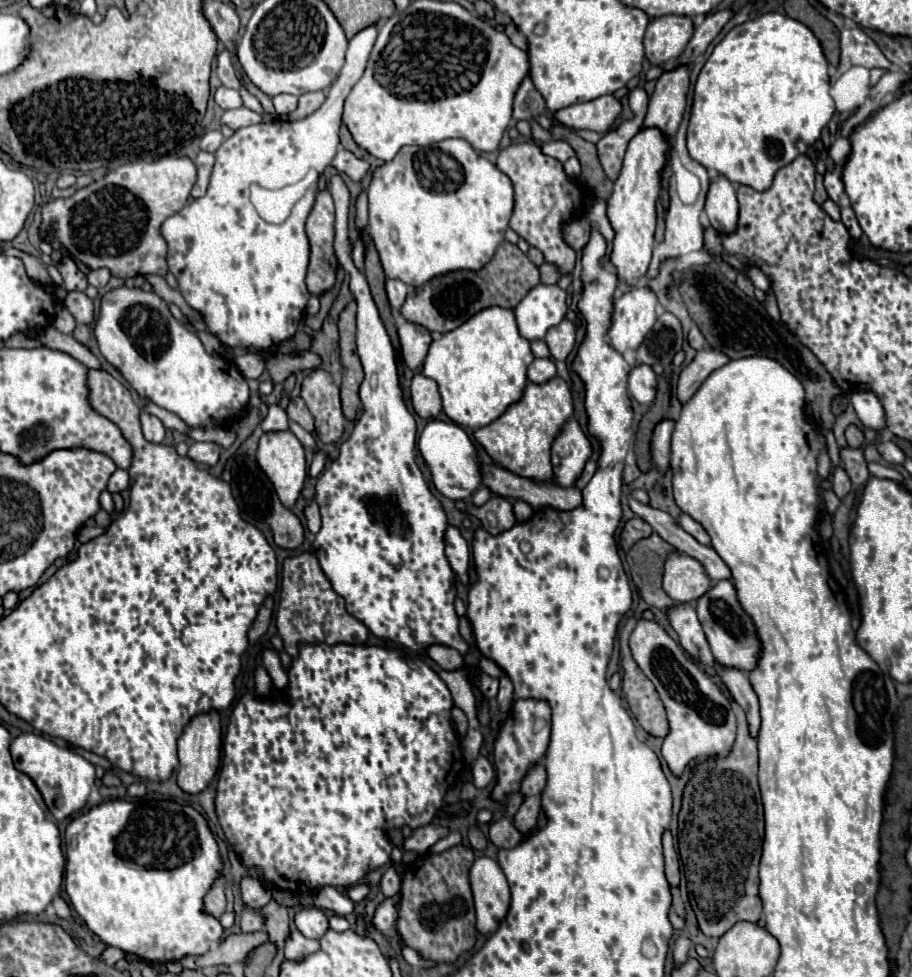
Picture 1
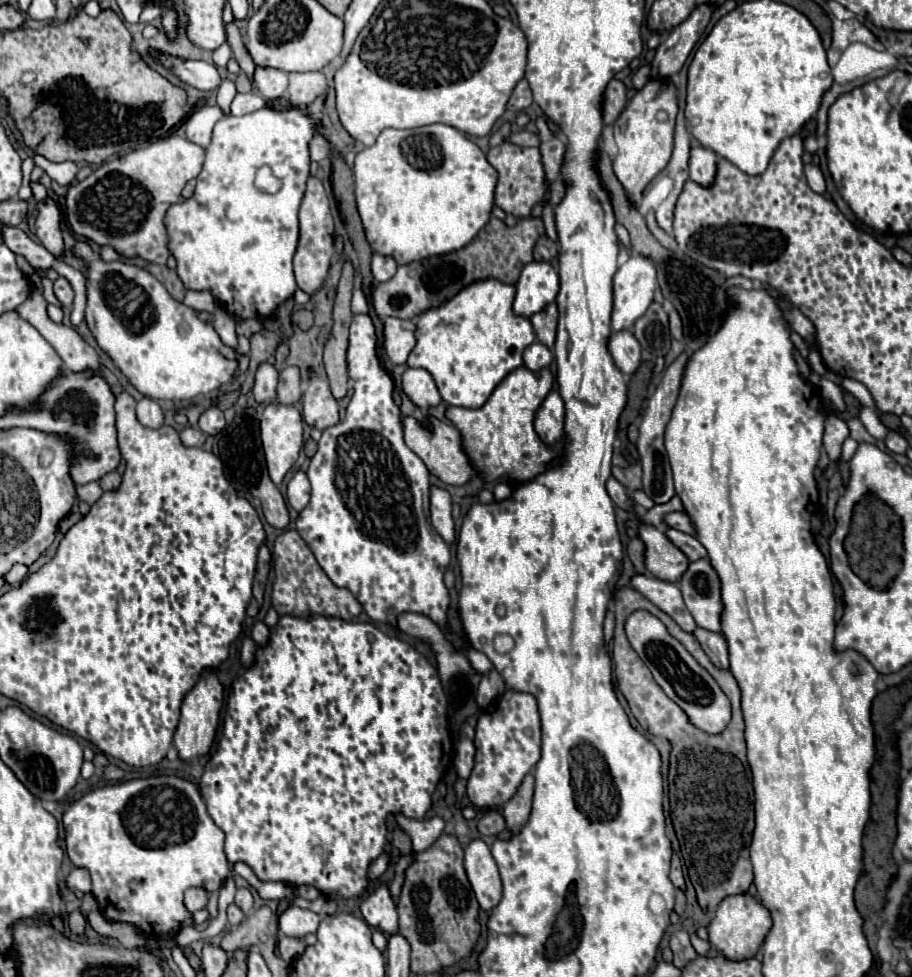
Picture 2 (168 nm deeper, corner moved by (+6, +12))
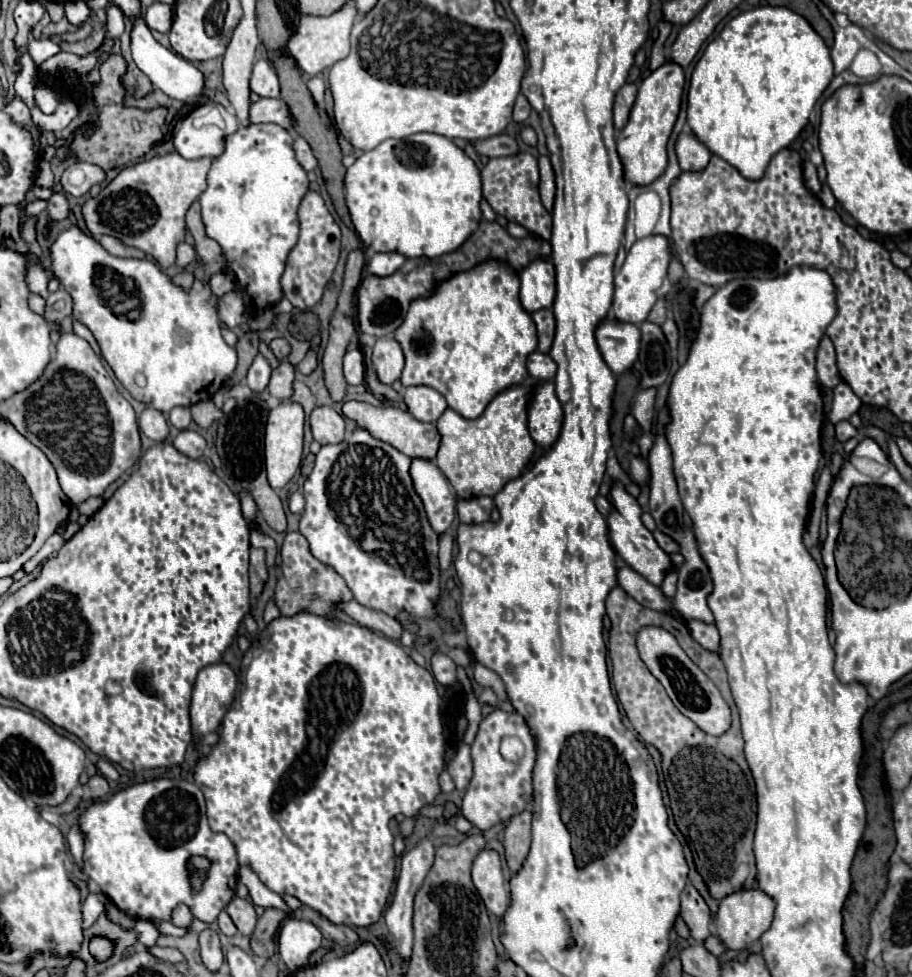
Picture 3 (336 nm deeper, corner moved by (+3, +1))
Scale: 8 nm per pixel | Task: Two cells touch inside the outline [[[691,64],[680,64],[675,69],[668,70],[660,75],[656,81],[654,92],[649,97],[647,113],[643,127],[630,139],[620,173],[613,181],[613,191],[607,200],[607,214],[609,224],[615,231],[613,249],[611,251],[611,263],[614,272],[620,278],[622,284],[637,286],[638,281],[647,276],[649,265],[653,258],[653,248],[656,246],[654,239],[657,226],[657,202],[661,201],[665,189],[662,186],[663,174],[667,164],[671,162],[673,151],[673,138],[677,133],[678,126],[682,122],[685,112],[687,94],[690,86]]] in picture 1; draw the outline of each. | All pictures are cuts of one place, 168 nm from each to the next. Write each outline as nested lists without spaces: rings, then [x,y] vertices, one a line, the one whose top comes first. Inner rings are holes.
[[[680,64],[660,75],[649,97],[643,127],[658,127],[664,135],[674,138],[685,112],[690,86],[691,64]]]
[[[642,127],[630,139],[624,154],[620,173],[613,181],[613,191],[611,197],[607,200],[609,224],[615,231],[610,258],[614,272],[616,272],[620,282],[624,285],[637,286],[638,281],[643,276],[647,276],[647,271],[653,258],[653,248],[656,246],[654,235],[657,226],[657,202],[661,201],[662,195],[665,192],[662,186],[662,179],[667,164],[671,162],[672,146],[673,138],[664,135],[658,127]]]

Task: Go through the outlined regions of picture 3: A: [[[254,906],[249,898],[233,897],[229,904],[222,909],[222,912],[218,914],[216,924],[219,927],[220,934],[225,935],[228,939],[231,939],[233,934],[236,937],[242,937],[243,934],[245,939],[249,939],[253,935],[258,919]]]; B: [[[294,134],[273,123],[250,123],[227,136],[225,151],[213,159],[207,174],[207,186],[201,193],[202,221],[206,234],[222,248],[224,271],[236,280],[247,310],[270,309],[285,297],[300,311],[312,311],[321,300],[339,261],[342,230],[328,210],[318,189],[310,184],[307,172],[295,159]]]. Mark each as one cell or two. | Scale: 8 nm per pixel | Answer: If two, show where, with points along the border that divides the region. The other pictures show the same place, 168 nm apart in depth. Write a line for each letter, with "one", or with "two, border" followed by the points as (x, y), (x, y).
A: two, border (224, 908), (232, 922), (239, 935)
B: two, border (312, 187), (302, 196), (296, 210), (299, 232), (286, 255), (279, 279), (283, 296)

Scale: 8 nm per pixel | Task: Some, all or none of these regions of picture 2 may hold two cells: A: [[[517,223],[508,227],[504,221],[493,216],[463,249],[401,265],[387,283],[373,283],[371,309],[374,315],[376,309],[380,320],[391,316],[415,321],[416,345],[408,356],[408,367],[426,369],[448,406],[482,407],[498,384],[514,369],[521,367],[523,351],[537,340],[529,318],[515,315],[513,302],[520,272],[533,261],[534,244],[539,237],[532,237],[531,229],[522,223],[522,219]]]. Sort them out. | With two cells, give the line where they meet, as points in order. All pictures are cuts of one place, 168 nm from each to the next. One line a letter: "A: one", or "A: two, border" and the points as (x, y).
A: two, border (514, 286), (493, 278), (476, 280), (440, 306), (425, 310), (415, 321)

